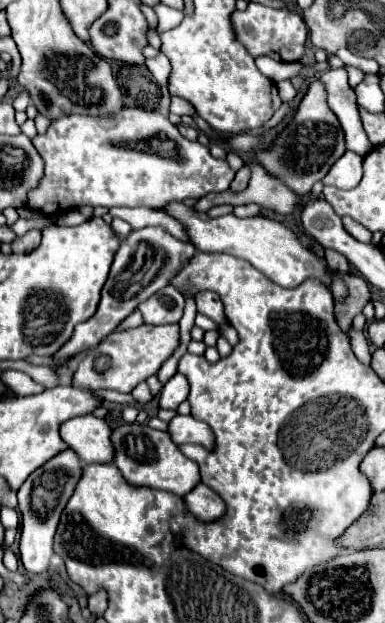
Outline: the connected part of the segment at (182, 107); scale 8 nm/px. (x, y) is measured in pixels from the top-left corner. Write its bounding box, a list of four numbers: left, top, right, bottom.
[170,96,195,116]

